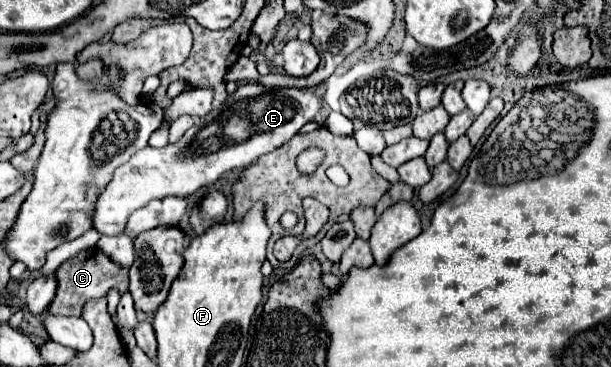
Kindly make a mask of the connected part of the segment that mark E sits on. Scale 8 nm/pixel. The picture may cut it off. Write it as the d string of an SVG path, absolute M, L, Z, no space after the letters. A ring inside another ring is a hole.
M325 82L319 86L313 86L313 88L265 88L261 84L239 86L231 98L231 110L229 110L229 102L225 102L225 104L221 104L219 110L217 108L211 110L205 118L195 118L195 124L185 132L183 140L179 140L177 144L167 144L163 148L143 148L137 154L133 154L129 158L129 162L119 166L113 174L113 180L101 192L101 198L97 198L97 202L95 202L93 228L99 230L101 234L109 234L109 236L121 234L127 224L129 214L133 210L145 206L147 202L151 202L155 198L163 198L163 196L191 196L199 188L205 188L205 186L217 182L227 170L245 168L245 166L253 164L259 156L283 146L299 132L299 128L303 124L311 122L317 116L317 112L321 110L323 100L317 94L317 90L321 90L323 86L325 86Z

